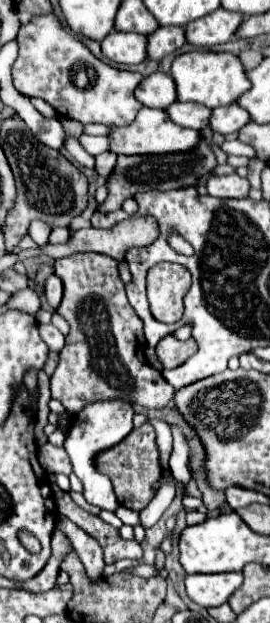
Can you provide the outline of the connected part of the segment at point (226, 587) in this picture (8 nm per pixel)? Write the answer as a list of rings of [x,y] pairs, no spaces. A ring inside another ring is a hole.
[[[192,573],[186,575],[188,597],[202,607],[216,607],[228,601],[228,597],[242,585],[242,573]]]

